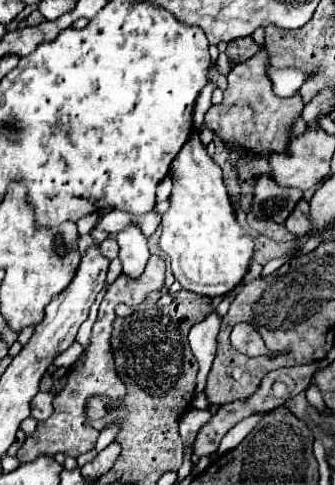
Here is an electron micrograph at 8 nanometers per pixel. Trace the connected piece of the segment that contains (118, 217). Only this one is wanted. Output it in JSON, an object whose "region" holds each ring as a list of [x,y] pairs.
{"region":[[[108,211],[106,215],[102,215],[96,223],[98,229],[108,231],[108,233],[118,233],[120,229],[124,229],[126,225],[130,225],[130,217],[126,217],[126,213],[118,213],[118,211]]]}

